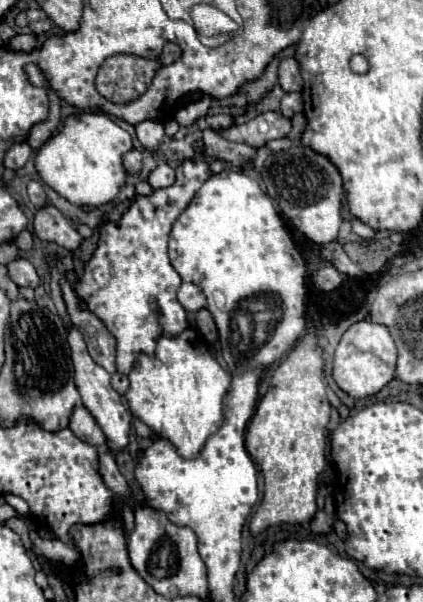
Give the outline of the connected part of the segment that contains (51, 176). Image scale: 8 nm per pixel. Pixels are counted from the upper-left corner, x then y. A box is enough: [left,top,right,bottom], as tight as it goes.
[35,111,131,210]

